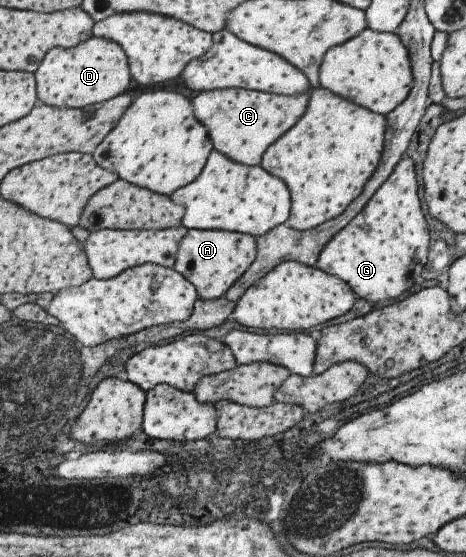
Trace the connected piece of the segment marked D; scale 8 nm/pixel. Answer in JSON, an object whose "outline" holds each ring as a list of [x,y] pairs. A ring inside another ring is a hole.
{"outline":[[[94,35],[73,48],[53,47],[34,75],[39,103],[72,109],[99,104],[126,92],[133,78],[121,45]]]}

